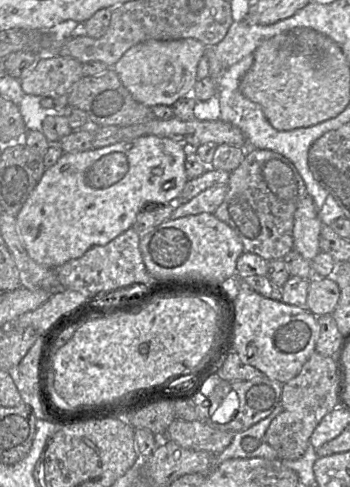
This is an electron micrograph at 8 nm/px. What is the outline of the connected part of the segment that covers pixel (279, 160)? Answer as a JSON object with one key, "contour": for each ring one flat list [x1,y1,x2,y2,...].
{"contour":[[247,149,246,155,241,164,230,173,229,181,226,185,227,192,222,204,213,213,219,220,225,222,236,233,242,242,244,252,254,253,265,260,283,259,284,256,293,249,293,226,294,215,299,206,300,201,307,195,305,183,294,164,283,155,266,149]]}

